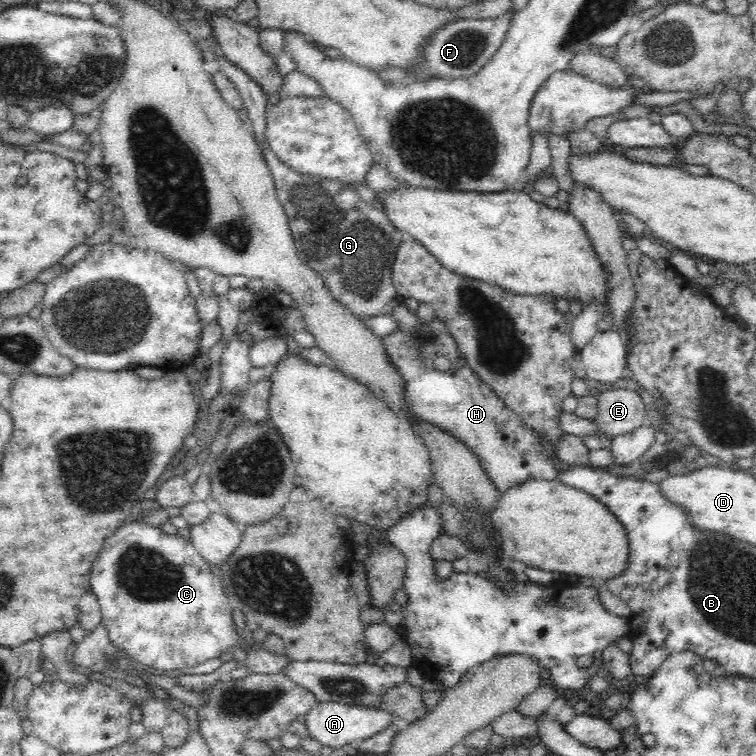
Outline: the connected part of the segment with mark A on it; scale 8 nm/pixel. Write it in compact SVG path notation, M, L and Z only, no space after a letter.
M317 701L304 716L303 721L308 732L320 742L321 746L330 746L330 748L335 749L342 748L353 740L370 738L374 734L386 730L393 722L397 722L397 719L380 706Z

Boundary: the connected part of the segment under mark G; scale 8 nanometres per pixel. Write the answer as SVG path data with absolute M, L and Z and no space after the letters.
M224 58L216 60L242 97L244 114L251 120L252 134L270 169L278 200L288 217L296 255L310 270L320 274L332 297L355 315L391 314L402 299L394 287L391 266L406 234L394 229L380 208L362 200L354 188L339 180L300 174L278 159L270 151L265 137L266 109L271 100L244 70Z

